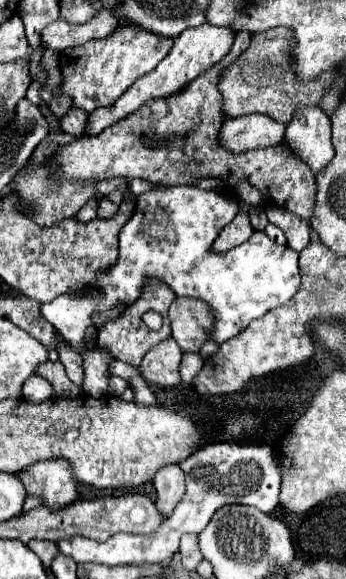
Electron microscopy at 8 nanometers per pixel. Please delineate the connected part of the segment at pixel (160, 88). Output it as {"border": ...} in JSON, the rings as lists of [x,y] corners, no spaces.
{"border":[[[202,24],[196,28],[188,28],[184,30],[176,40],[172,50],[168,52],[168,56],[148,74],[144,74],[140,80],[136,80],[126,94],[123,94],[116,102],[108,108],[98,108],[88,115],[88,124],[85,135],[98,135],[108,126],[115,124],[126,116],[130,115],[134,110],[138,110],[146,100],[152,98],[166,98],[170,94],[176,94],[178,90],[182,90],[186,84],[190,84],[196,76],[200,76],[202,72],[206,72],[210,66],[214,66],[218,60],[222,60],[234,42],[234,32],[230,28],[218,28],[212,24]]]}

